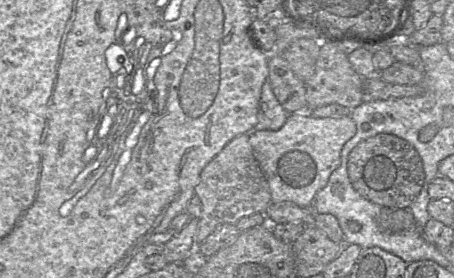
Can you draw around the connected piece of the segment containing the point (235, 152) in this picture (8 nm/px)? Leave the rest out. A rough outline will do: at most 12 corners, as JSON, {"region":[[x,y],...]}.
{"region":[[249,134],[202,170],[196,248],[271,203]]}

